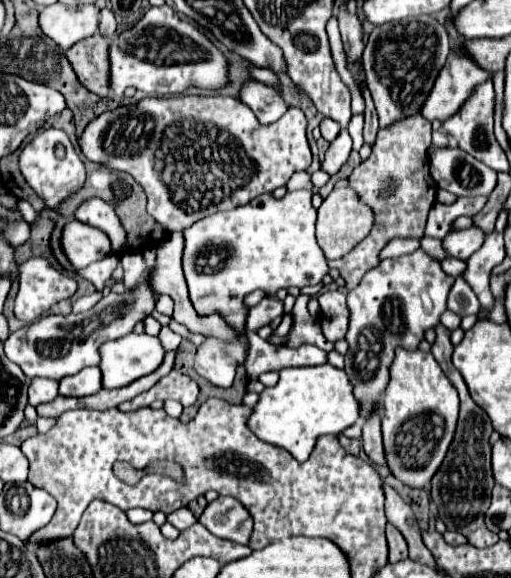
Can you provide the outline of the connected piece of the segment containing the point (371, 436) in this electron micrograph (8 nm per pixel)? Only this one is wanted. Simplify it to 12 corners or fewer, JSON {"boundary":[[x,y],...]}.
{"boundary":[[365,420],[363,450],[377,466],[387,466],[381,422]]}

